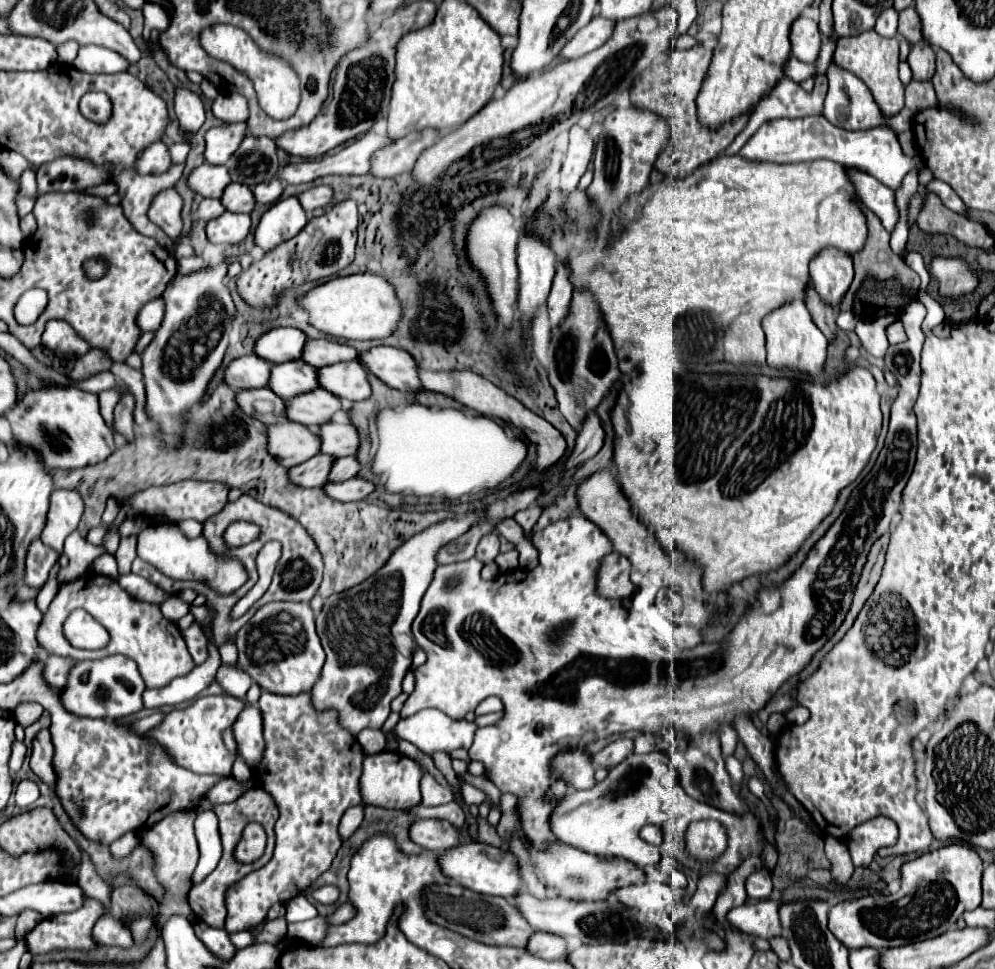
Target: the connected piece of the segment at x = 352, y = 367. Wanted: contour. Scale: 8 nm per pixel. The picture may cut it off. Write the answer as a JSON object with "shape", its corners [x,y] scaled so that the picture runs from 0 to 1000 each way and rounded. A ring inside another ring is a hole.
{"shape":[[[362,372],[326,378],[322,382],[322,396],[340,411],[348,411],[354,415],[368,413],[374,407],[370,394],[370,382]]]}

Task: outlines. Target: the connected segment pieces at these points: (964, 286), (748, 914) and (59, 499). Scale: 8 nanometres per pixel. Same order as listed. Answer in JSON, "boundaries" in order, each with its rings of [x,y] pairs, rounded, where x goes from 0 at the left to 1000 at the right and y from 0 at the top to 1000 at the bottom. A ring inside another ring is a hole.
{"boundaries":[[[[937,266],[935,283],[943,291],[943,303],[947,308],[965,308],[983,295],[983,283],[967,266]]],[[[764,929],[736,937],[732,941],[732,951],[750,964],[760,964],[770,970],[774,966],[786,964],[782,949],[782,929]]],[[[54,506],[50,514],[48,539],[42,547],[40,557],[54,566],[60,574],[64,570],[64,557],[70,549],[76,547],[80,533],[84,526],[84,518],[78,508],[72,506]]]]}

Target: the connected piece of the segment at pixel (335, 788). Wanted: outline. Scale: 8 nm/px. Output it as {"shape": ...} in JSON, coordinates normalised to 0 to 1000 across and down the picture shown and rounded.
{"shape":[[[263,712],[259,729],[265,739],[267,778],[265,778],[265,786],[255,795],[255,803],[267,817],[273,819],[275,828],[279,830],[281,844],[277,848],[277,875],[275,875],[273,888],[265,896],[243,906],[239,914],[233,914],[233,918],[229,918],[229,927],[227,927],[229,962],[241,962],[241,960],[251,960],[253,956],[259,956],[267,947],[267,941],[273,933],[289,931],[291,927],[308,918],[324,900],[328,900],[340,875],[344,873],[340,850],[346,836],[350,832],[364,830],[362,801],[364,801],[364,786],[368,782],[368,776],[360,768],[360,764],[348,751],[342,749],[338,733],[316,731],[312,714],[304,714],[297,718],[281,718],[281,716]]]}

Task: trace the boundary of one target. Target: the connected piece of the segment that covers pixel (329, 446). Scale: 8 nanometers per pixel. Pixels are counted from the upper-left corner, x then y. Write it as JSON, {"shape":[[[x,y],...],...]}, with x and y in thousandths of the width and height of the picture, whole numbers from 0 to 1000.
{"shape":[[[330,436],[326,440],[322,440],[320,444],[322,454],[324,454],[324,466],[344,473],[344,471],[358,471],[360,460],[362,460],[362,452],[358,442],[348,436],[348,438],[338,438],[338,436]]]}

